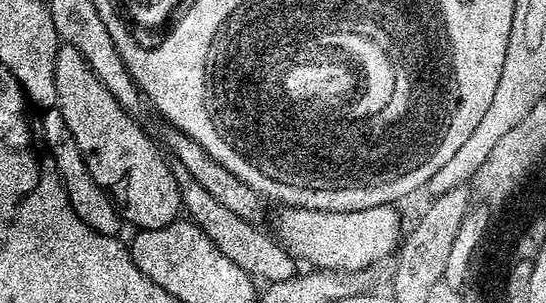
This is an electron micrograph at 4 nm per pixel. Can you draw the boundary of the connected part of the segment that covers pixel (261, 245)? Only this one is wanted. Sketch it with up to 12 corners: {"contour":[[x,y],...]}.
{"contour":[[173,158],[187,218],[253,279],[297,274],[263,226],[238,217]]}

